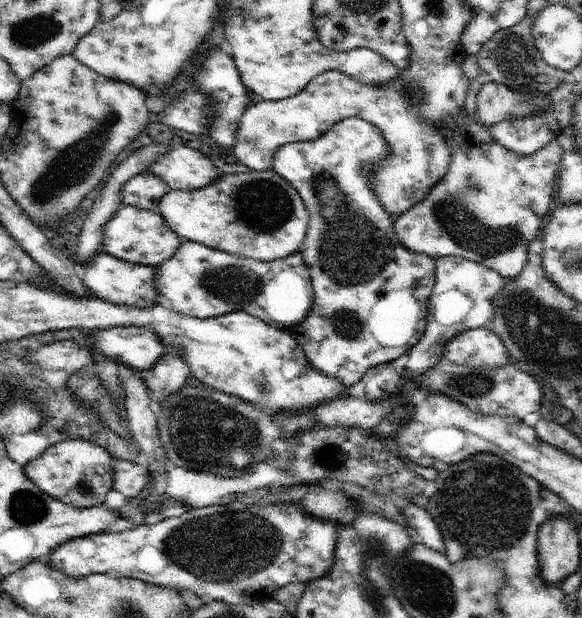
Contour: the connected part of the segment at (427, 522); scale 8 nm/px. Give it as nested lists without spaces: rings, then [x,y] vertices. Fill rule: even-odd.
[[[410,501],[408,506],[399,508],[399,510],[403,512],[403,518],[405,518],[407,526],[413,531],[419,542],[425,544],[427,548],[444,551],[443,535],[439,532],[437,524],[435,524],[427,509]]]

